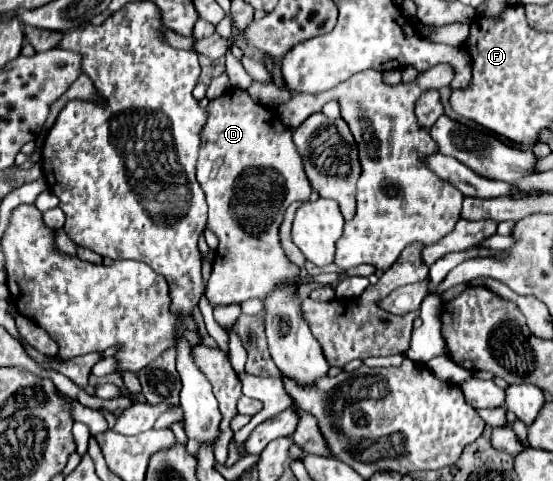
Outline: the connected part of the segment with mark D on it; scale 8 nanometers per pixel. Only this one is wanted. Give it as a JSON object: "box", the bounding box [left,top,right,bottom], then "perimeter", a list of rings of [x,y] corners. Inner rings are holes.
{"box":[196,88,328,384],"perimeter":[[[238,88],[226,90],[220,98],[212,100],[206,110],[208,110],[208,122],[204,128],[206,146],[198,156],[196,178],[208,202],[208,228],[220,240],[212,264],[206,296],[212,302],[212,306],[238,304],[250,298],[264,300],[266,338],[272,360],[286,376],[298,380],[300,384],[312,384],[316,378],[328,372],[328,364],[320,342],[314,340],[314,334],[310,332],[310,326],[302,316],[302,302],[296,284],[300,276],[300,266],[288,260],[280,240],[280,224],[284,220],[286,208],[294,202],[302,202],[302,200],[306,202],[312,192],[310,182],[302,168],[302,158],[292,142],[292,130],[282,124],[280,116],[274,110],[254,102],[246,90],[238,90]]]}

